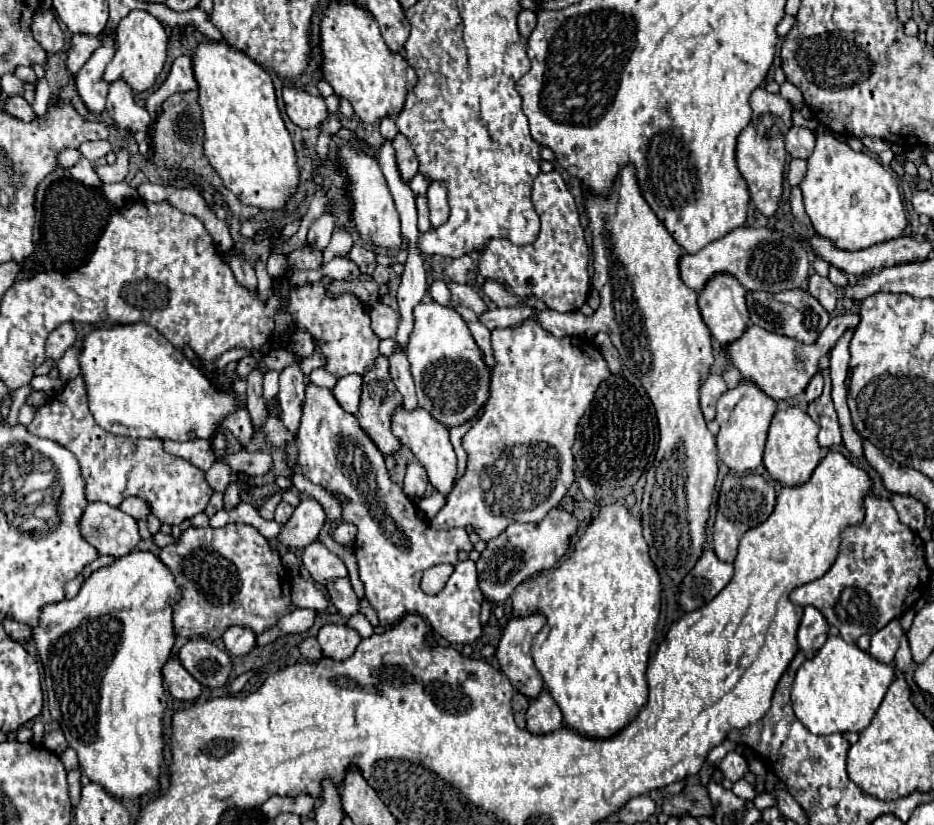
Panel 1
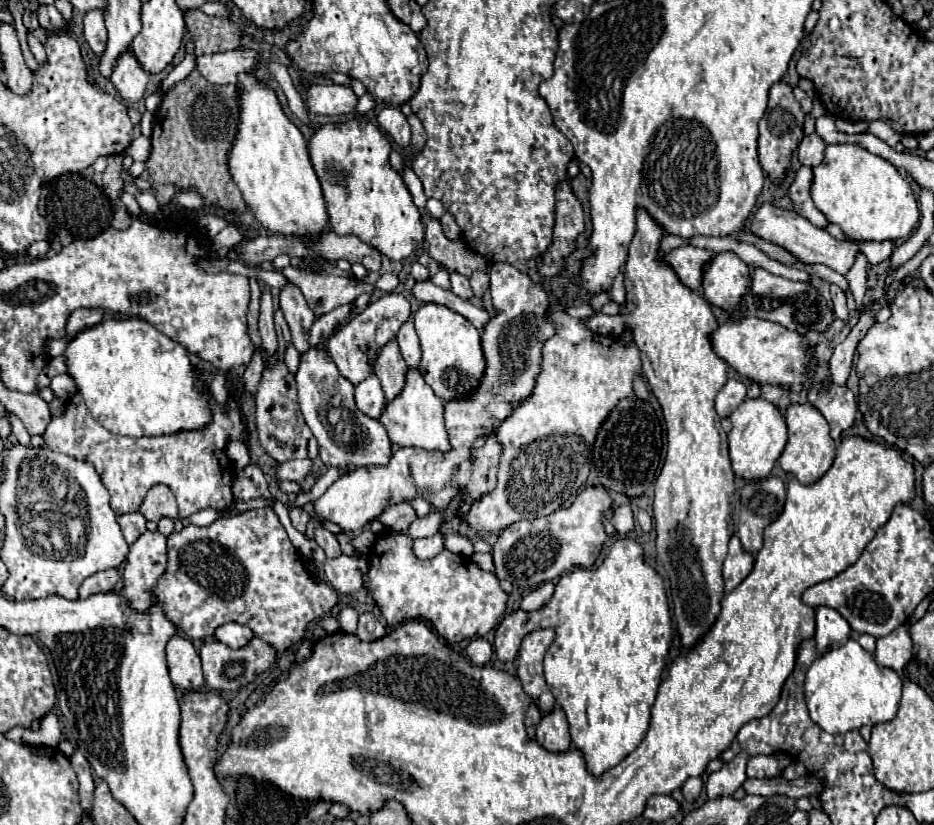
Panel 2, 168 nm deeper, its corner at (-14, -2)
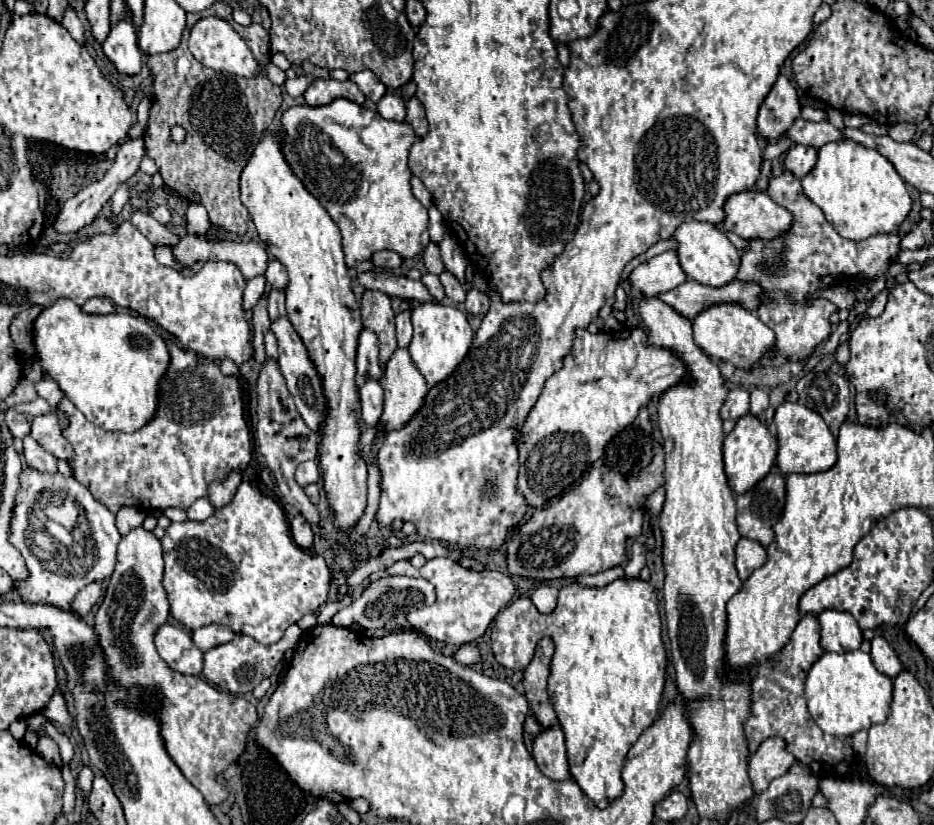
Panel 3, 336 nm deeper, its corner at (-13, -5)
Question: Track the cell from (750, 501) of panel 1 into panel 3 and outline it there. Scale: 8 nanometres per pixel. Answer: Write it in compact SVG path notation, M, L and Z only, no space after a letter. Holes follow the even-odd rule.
M767 474L759 484L755 484L745 494L737 496L737 528L739 534L747 540L759 542L767 548L773 540L773 524L781 518L785 506L785 480L781 474Z

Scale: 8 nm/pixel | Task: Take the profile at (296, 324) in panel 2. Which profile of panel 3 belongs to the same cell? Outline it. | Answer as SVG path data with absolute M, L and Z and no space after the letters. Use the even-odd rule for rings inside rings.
M279 260L269 262L269 266L265 270L265 278L271 288L283 288L283 292L287 290L287 270L283 268L283 264Z

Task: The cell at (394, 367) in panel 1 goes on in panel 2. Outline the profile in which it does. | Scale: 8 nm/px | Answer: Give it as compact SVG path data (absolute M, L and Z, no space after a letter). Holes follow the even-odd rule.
M408 319L398 335L396 335L398 343L400 343L400 351L402 351L402 357L406 361L406 365L416 365L416 369L420 367L420 341L418 341L418 335L414 331L414 321Z

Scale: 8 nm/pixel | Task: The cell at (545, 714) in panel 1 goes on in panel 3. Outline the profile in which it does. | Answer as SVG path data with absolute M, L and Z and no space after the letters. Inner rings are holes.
M551 726L543 730L535 742L533 742L533 758L541 772L549 776L551 780L567 780L569 774L569 762L567 762L567 750L565 750L565 736L561 726Z

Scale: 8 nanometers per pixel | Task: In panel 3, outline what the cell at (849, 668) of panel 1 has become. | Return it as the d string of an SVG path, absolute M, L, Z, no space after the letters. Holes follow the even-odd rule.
M851 650L851 652L843 652L843 654L825 652L807 674L805 700L807 700L811 718L823 732L835 734L835 736L851 736L851 734L859 732L861 728L869 730L873 724L883 724L887 720L889 708L893 702L893 680L889 676L877 672L869 654L865 654L861 650Z

